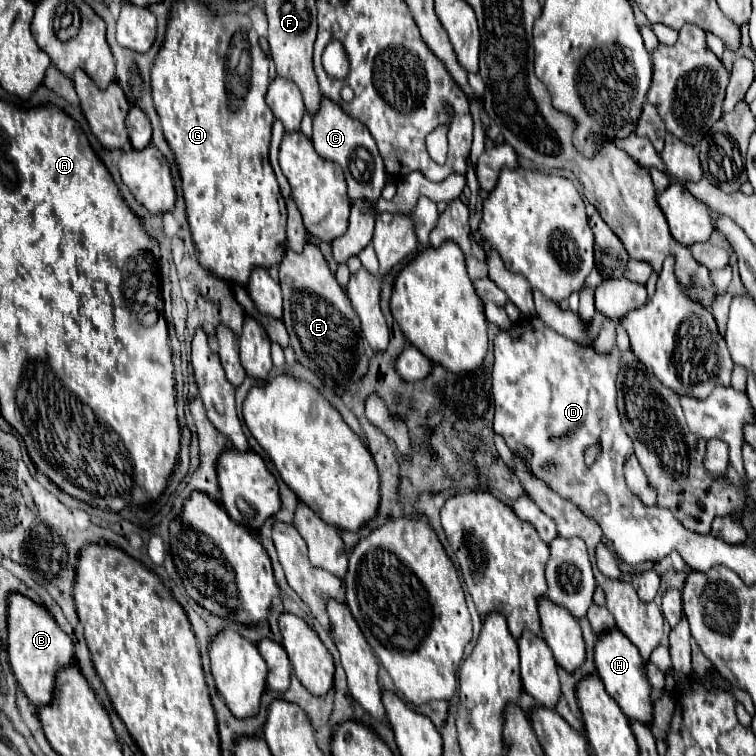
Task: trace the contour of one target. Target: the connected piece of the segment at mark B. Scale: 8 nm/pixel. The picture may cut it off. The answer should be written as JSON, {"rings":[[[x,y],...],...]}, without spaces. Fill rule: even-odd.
{"rings":[[[13,593],[9,597],[7,605],[7,629],[9,629],[9,663],[15,673],[15,679],[19,687],[25,691],[25,695],[35,703],[37,707],[49,705],[53,699],[55,689],[55,677],[61,669],[71,665],[75,661],[75,647],[73,639],[55,623],[53,615],[33,601],[29,601],[21,593]]]}

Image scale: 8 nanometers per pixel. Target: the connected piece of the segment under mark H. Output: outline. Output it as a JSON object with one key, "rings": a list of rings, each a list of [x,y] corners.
{"rings":[[[611,629],[599,637],[595,645],[595,665],[599,677],[605,683],[607,693],[617,701],[627,719],[649,725],[653,721],[653,701],[651,701],[651,683],[647,679],[645,663],[637,653],[637,647],[619,629]]]}

